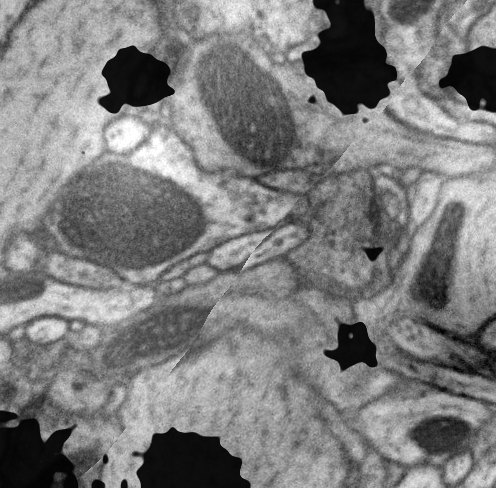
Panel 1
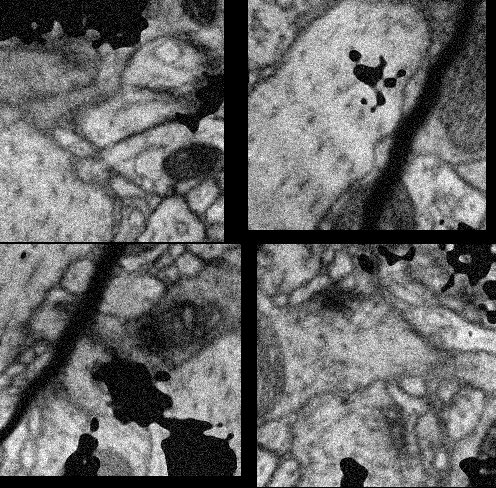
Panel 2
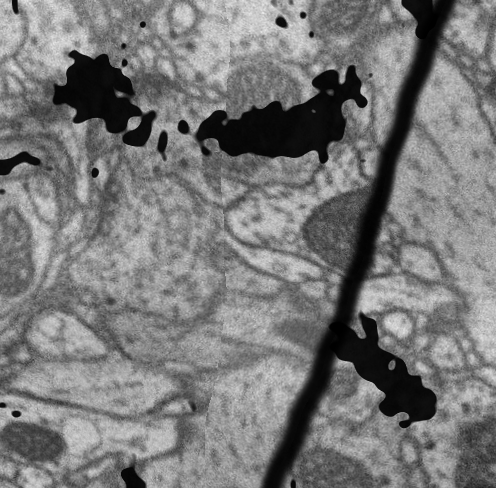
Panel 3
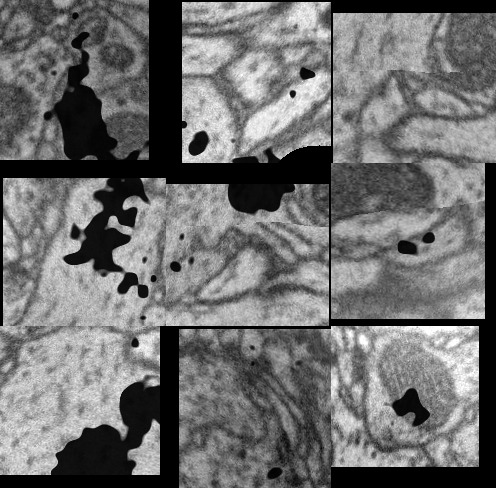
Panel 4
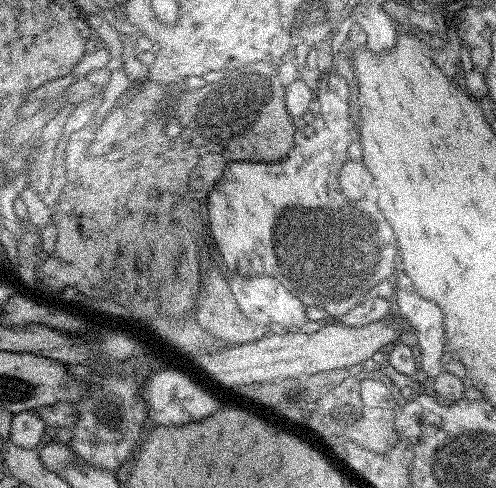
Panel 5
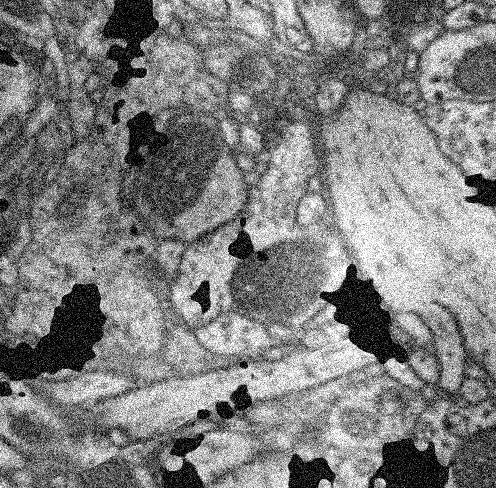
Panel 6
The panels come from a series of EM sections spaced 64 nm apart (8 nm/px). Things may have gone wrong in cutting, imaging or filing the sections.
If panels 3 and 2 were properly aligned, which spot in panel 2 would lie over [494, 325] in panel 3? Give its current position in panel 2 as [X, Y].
[11, 337]

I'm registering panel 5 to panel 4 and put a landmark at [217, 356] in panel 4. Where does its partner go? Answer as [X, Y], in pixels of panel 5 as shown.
[119, 88]

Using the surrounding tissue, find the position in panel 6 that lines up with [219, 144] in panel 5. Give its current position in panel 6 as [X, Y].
[174, 227]

